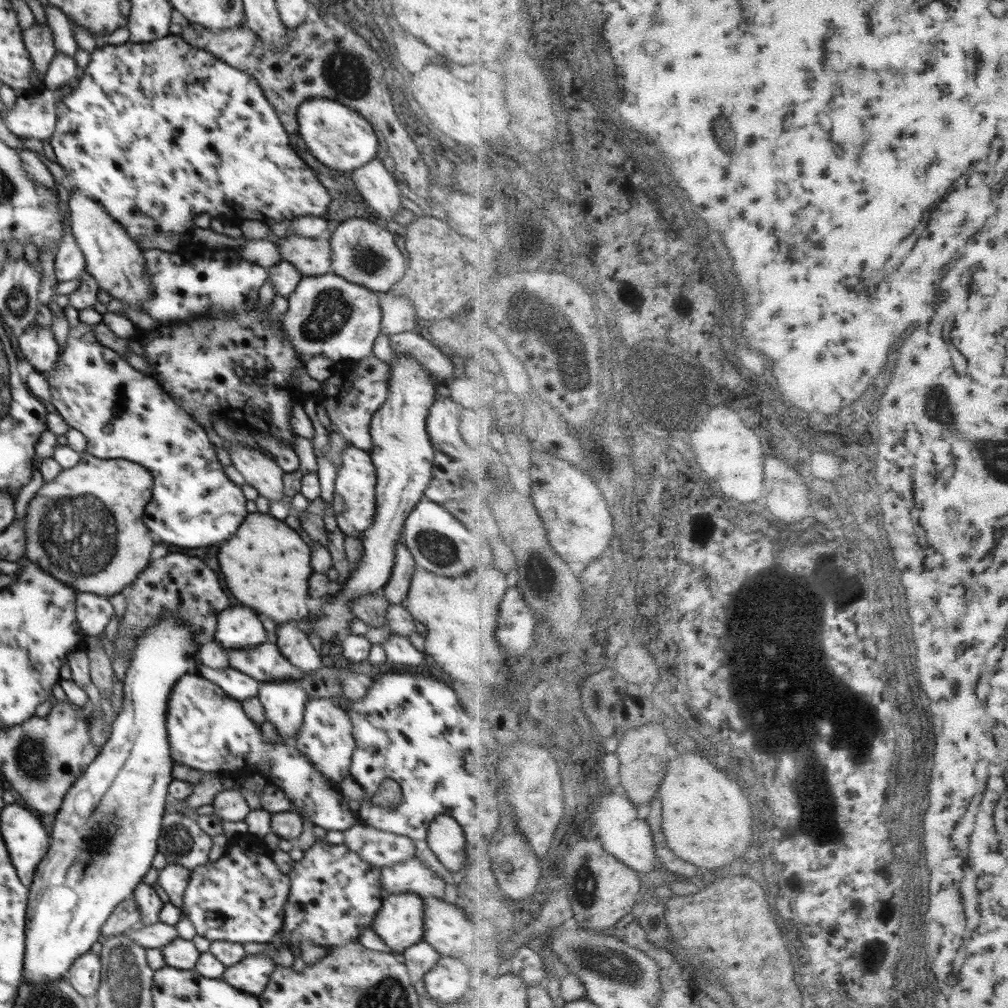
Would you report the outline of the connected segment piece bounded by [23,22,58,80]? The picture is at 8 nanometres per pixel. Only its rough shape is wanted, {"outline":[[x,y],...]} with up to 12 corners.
{"outline":[[34,23],[23,39],[37,75],[44,78],[57,54],[49,25]]}

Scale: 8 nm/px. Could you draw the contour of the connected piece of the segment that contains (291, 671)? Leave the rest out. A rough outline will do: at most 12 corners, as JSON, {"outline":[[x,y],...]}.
{"outline":[[267,640],[227,649],[230,667],[270,681],[300,681],[305,672]]}

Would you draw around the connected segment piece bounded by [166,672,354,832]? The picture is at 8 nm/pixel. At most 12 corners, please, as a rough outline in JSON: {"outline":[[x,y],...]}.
{"outline":[[197,672],[172,687],[174,763],[252,766],[327,832],[348,800],[292,741],[264,741],[241,701]]}

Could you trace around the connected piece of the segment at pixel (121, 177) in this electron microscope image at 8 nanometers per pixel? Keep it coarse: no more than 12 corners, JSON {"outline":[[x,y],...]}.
{"outline":[[94,49],[49,143],[136,242],[330,196],[251,74]]}

